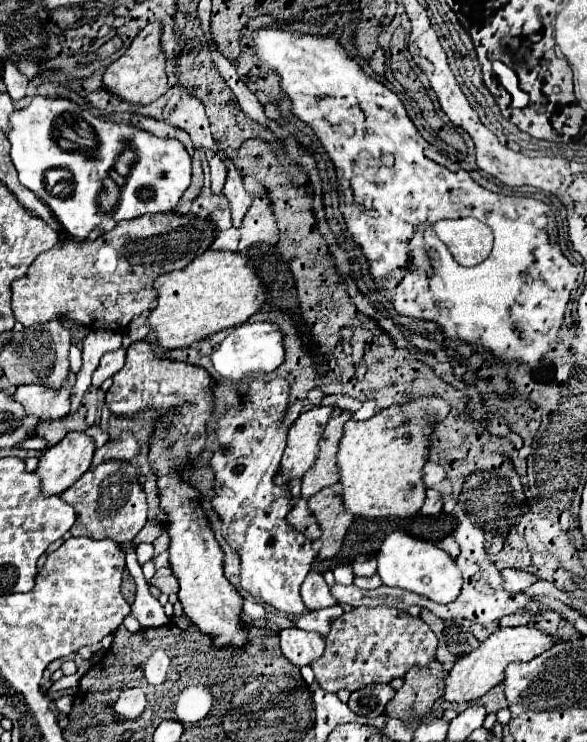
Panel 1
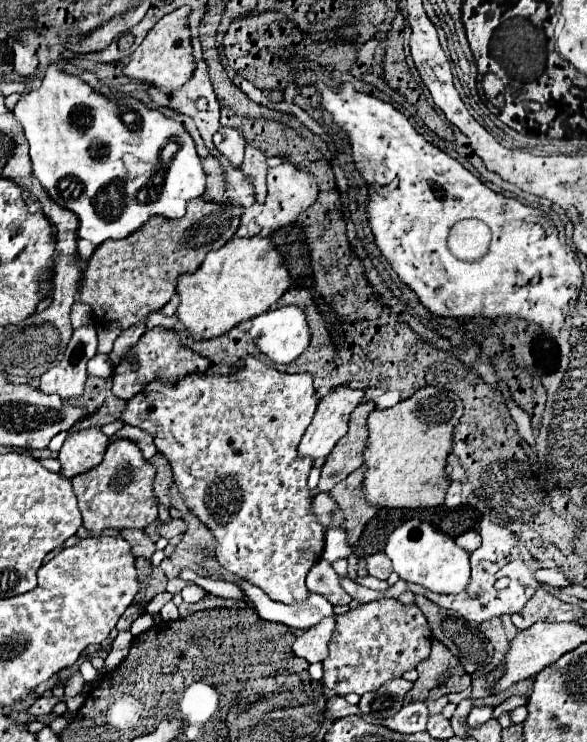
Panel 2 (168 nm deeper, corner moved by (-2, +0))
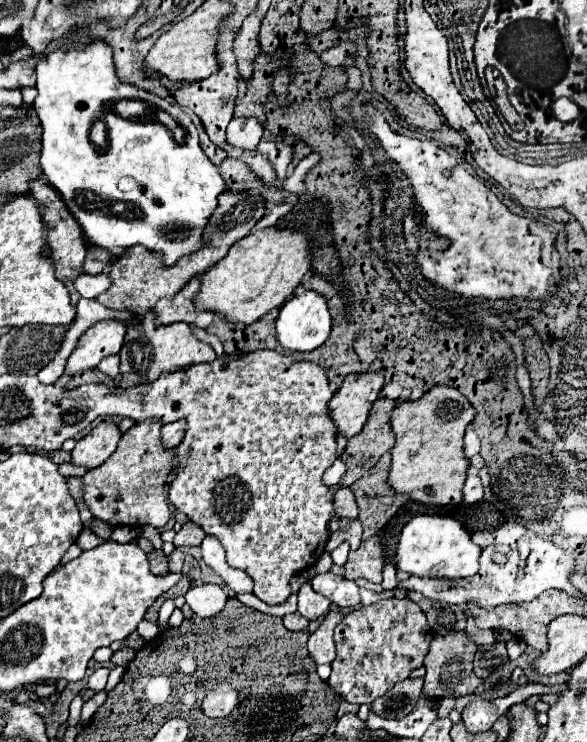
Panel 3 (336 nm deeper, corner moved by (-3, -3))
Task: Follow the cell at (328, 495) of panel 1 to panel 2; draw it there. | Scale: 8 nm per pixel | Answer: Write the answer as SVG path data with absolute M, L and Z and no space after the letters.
M363 467L353 471L347 479L343 479L329 491L331 499L339 505L339 509L345 515L343 529L347 533L349 545L353 545L359 539L365 523L377 513L377 507L369 507L369 503L363 499L361 481L363 481Z

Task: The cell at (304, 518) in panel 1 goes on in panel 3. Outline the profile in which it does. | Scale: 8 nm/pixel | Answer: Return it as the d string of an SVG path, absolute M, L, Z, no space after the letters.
M340 488L336 490L336 496L334 496L334 508L336 508L336 514L340 518L356 518L358 516L358 504L356 504L356 498L352 494L350 488Z

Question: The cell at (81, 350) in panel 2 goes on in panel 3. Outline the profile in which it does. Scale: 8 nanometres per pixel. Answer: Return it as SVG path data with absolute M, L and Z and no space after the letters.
M102 320L96 322L80 340L72 356L68 358L66 372L78 374L92 366L98 366L100 360L108 354L118 354L124 342L126 324L124 320Z

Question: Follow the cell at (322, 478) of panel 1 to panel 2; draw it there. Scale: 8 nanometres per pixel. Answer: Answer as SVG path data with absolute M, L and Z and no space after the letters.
M371 401L361 403L349 417L349 431L339 443L333 447L331 455L327 457L317 491L329 491L349 473L353 473L363 463L363 447L367 441L367 415L375 409Z

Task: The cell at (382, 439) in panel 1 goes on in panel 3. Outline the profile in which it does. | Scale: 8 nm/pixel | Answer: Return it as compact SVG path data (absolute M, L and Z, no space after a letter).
M434 386L420 400L400 402L392 412L392 428L396 444L392 448L392 466L388 484L400 492L410 494L422 504L460 504L466 470L470 462L464 456L464 432L474 420L476 410L452 386Z

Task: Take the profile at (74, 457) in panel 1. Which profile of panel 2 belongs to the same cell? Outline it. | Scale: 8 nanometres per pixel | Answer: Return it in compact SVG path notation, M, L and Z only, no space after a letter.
M99 427L73 431L67 435L61 451L59 451L59 463L61 463L61 475L67 479L73 479L75 475L81 475L95 465L101 463L105 449L109 445L109 437L99 431Z

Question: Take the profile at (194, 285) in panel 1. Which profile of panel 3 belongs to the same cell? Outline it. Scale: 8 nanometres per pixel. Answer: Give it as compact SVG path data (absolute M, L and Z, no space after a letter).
M256 230L236 242L220 262L206 270L194 304L200 310L224 314L230 322L252 324L272 308L280 308L294 294L296 286L310 270L310 254L310 236L304 230Z

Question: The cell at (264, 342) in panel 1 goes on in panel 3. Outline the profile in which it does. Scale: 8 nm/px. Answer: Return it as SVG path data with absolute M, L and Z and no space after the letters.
M306 290L300 296L292 296L280 308L280 316L276 318L278 342L286 350L300 350L300 352L316 350L330 336L330 328L332 328L332 316L330 316L330 310L328 310L328 302L326 302L326 298L322 294L318 294L314 290Z

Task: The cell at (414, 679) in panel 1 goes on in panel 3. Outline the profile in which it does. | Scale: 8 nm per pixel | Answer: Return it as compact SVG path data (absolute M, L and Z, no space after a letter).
M450 632L444 636L436 636L430 642L430 650L424 660L424 666L426 666L424 696L460 698L466 694L474 694L474 690L480 684L480 678L472 670L472 660L476 650L478 650L476 642L470 636L466 636L466 632Z

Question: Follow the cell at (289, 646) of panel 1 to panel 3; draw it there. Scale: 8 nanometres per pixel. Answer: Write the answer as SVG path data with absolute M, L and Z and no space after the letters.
M330 612L324 616L320 628L308 638L308 654L314 658L316 664L330 664L336 658L336 646L334 646L334 628L338 622L342 622L340 612Z

